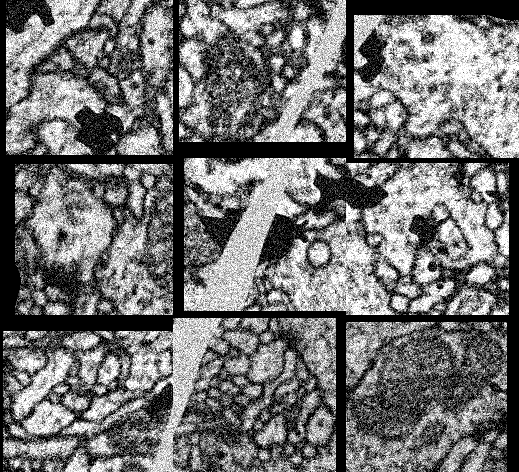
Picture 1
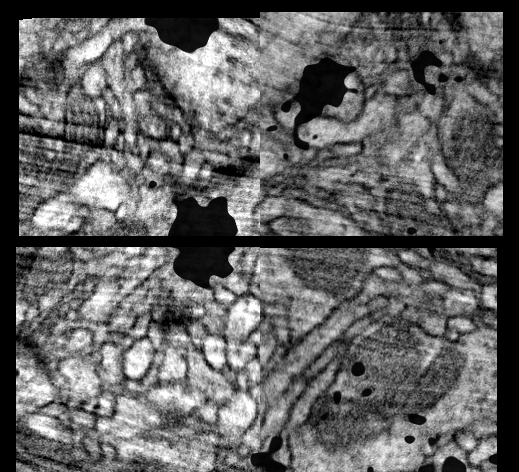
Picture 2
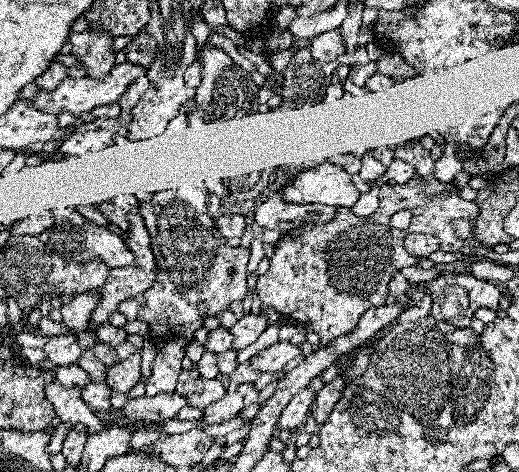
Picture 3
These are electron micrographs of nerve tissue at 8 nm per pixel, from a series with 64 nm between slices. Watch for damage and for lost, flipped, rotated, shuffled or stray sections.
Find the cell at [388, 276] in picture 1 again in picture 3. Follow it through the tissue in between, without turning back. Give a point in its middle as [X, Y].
[398, 286]

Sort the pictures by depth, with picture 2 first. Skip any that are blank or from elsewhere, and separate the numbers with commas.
2, 3, 1

